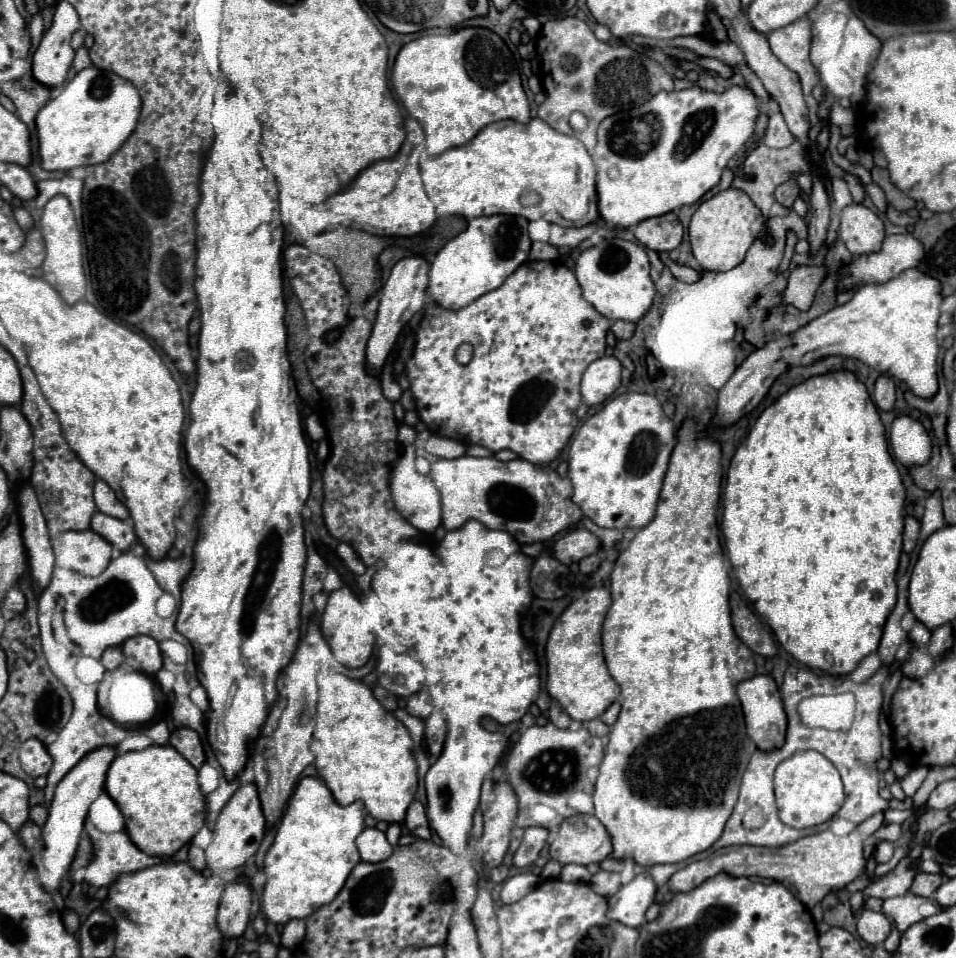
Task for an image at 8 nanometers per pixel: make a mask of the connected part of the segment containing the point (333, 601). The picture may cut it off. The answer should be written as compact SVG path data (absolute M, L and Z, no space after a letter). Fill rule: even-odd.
M342 587L342 589L330 593L326 609L322 613L320 629L322 629L322 635L324 635L328 647L330 647L332 655L336 657L338 663L342 663L344 667L350 667L350 669L366 665L366 661L372 655L376 637L374 637L374 633L370 629L370 623L366 621L360 599L348 587Z

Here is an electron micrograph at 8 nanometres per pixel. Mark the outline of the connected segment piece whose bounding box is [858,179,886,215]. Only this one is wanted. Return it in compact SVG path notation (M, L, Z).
M859 179L858 182L860 183L860 185L862 185L864 191L866 191L868 195L870 195L870 199L872 199L872 203L876 205L876 209L878 209L878 211L880 211L882 215L886 215L886 203L884 203L886 199L882 197L882 189L880 189L880 187L878 187L878 185L874 183L863 184Z

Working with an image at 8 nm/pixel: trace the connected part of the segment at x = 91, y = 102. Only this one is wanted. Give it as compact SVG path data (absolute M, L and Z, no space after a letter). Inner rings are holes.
M96 67L82 69L72 81L68 81L56 99L50 99L36 117L38 153L42 169L68 171L74 167L86 167L104 163L110 155L128 139L134 131L140 115L140 95L132 83L118 77L112 71L100 71Z

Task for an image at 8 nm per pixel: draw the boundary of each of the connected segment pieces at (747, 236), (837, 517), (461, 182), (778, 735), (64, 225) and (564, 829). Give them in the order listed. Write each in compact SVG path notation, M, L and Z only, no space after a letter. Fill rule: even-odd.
M726 189L704 201L690 221L690 245L696 261L704 271L730 271L744 261L746 251L762 229L762 213L752 199L738 189Z
M834 371L820 377L810 377L798 387L792 387L776 403L764 409L764 413L754 423L748 439L736 449L724 489L724 515L722 515L722 535L728 549L732 569L746 597L752 601L756 613L768 623L776 641L800 663L810 669L822 671L826 675L844 677L850 675L858 663L874 653L880 645L884 623L896 605L896 569L902 553L902 507L906 499L906 489L900 481L900 473L888 453L888 443L884 427L880 423L878 411L866 391L866 387L848 371Z
M538 117L526 125L508 119L490 123L464 147L448 149L438 157L430 157L428 151L422 151L420 162L426 193L436 205L436 213L440 217L460 215L464 219L474 219L500 213L520 215L528 221L546 219L548 223L556 223L560 227L584 227L600 219L596 199L596 171L586 147L576 137L552 129Z
M754 675L752 679L740 681L736 687L736 693L738 693L738 699L742 703L748 737L754 741L758 751L770 753L770 751L780 749L784 745L784 739L786 739L788 719L786 719L786 713L782 707L782 695L778 691L776 681L770 675Z
M56 195L44 205L40 217L40 231L46 241L46 259L42 263L44 281L52 283L52 287L56 287L56 291L68 305L82 301L86 291L86 277L82 269L82 243L80 243L82 237L74 221L74 211L68 199L64 199L64 195Z
M572 815L564 819L558 837L550 843L550 857L560 865L600 863L610 851L610 837L594 815Z

